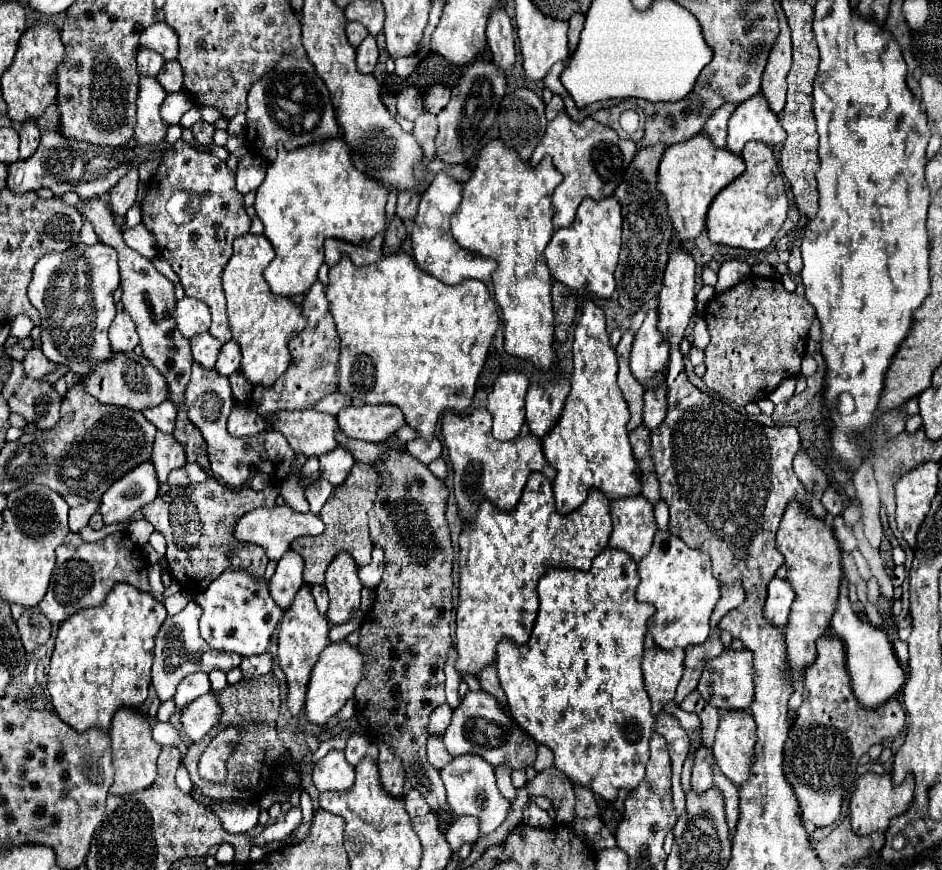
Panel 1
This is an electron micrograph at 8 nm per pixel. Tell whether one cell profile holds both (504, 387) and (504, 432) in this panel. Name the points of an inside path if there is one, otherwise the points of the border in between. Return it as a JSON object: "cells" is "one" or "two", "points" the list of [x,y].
{"cells":"one","points":[[506,428]]}

